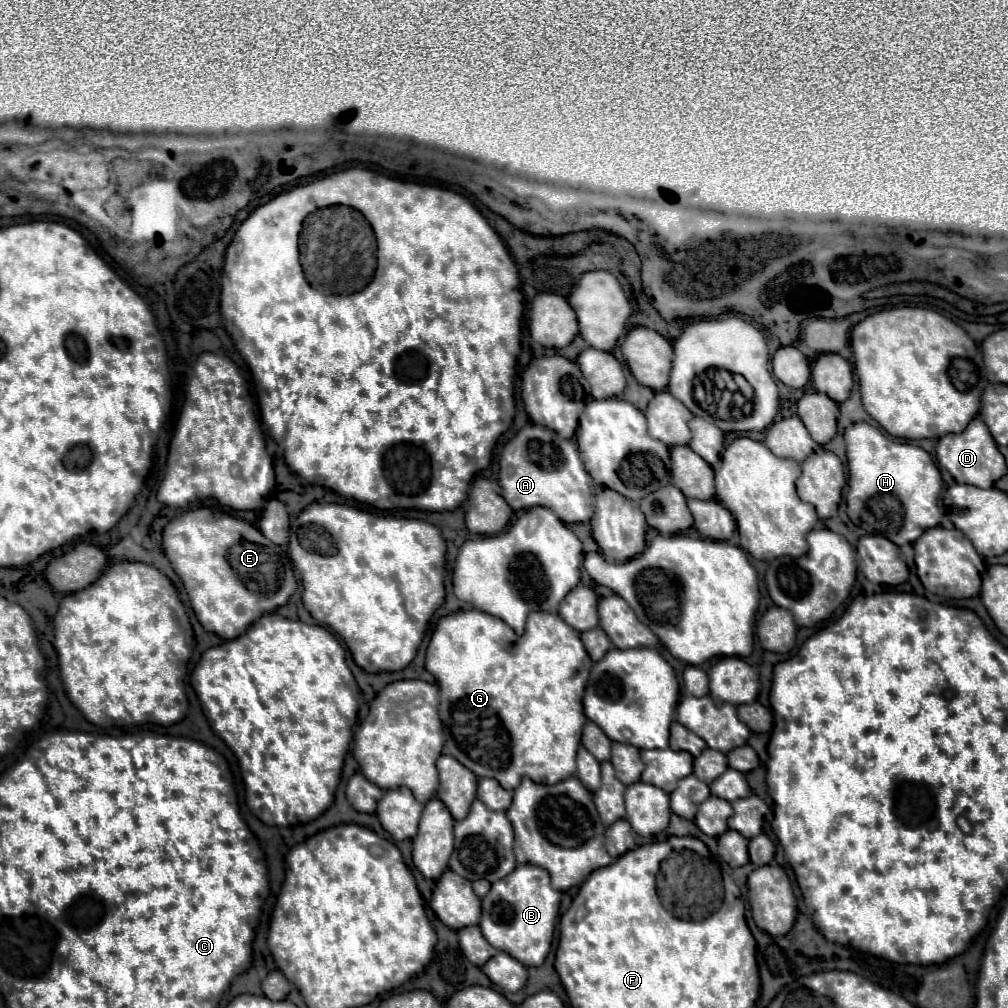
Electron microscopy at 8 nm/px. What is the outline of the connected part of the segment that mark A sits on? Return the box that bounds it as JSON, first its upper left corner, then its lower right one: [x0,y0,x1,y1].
[499,425,593,523]

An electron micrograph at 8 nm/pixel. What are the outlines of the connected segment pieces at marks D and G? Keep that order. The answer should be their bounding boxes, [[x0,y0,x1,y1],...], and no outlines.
[[937,417,1007,489],[425,609,593,791]]

